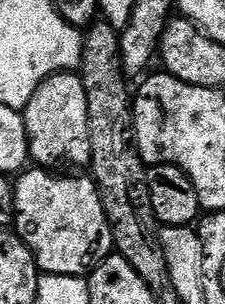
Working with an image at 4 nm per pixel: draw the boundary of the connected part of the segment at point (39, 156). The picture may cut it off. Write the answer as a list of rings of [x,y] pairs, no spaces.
[[[77,73],[51,74],[39,82],[32,100],[26,105],[24,117],[30,141],[30,156],[39,167],[51,172],[65,171],[62,170],[65,166],[89,167],[88,96]]]

